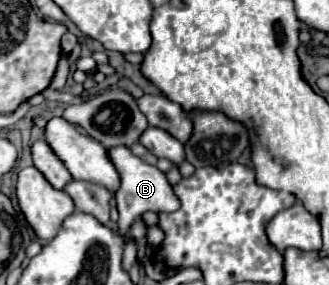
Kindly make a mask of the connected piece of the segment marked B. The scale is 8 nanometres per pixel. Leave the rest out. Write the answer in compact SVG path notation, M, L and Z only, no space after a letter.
M113 146L113 148L107 150L107 154L109 154L109 160L113 162L115 170L119 172L119 178L121 178L117 194L115 194L117 210L119 210L117 226L119 226L119 234L121 236L127 232L131 222L135 218L139 218L147 210L153 210L153 212L173 212L173 210L179 208L179 200L175 198L175 194L171 190L171 184L167 182L165 174L157 166L151 166L151 164L143 162L127 146Z

